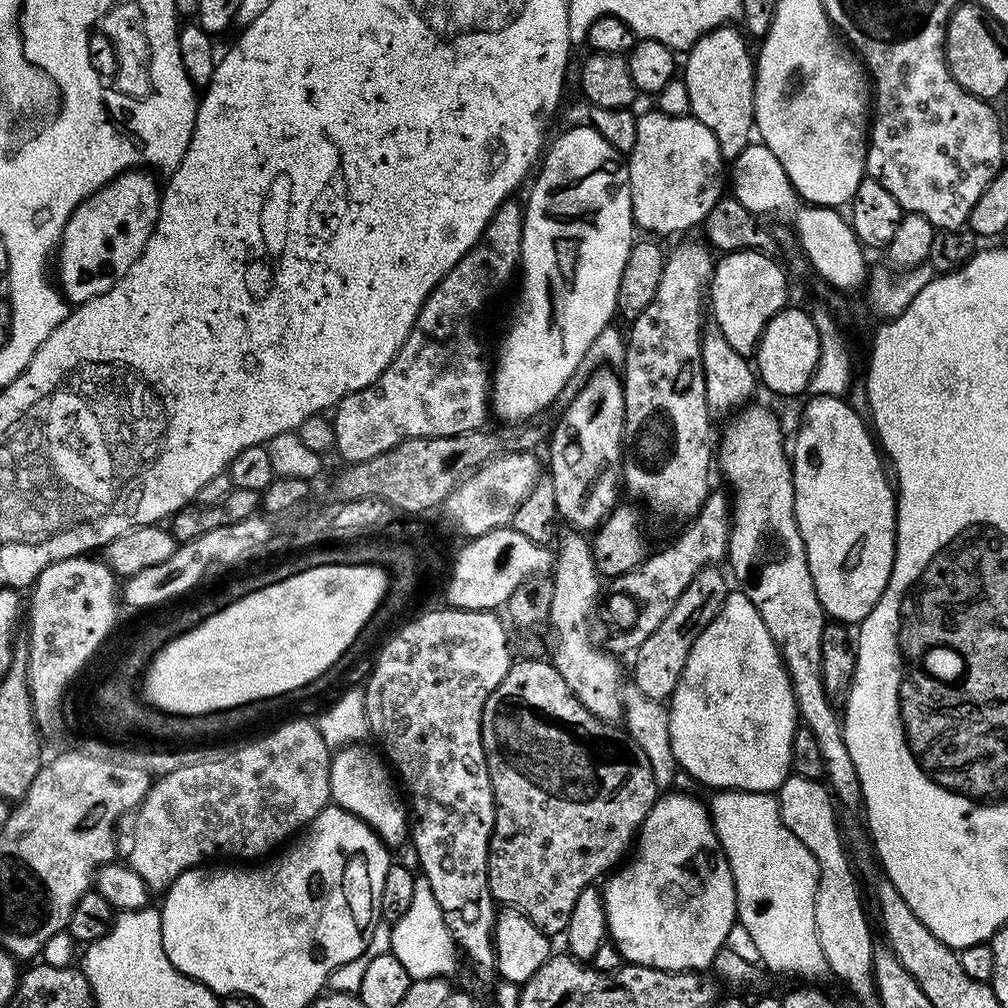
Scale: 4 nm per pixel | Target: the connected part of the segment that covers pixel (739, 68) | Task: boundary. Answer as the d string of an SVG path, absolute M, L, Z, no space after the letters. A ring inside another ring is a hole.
M739 27L715 28L693 48L687 49L688 61L682 64L686 94L690 94L691 115L710 129L714 138L718 138L718 150L725 162L736 160L754 136L756 65L753 53L748 53L747 42L745 33Z

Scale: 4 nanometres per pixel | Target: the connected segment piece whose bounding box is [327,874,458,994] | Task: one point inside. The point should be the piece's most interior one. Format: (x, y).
(421, 940)

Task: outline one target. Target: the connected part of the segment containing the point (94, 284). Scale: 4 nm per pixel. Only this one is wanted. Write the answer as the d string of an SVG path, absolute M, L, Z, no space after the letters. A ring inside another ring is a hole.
M133 170L123 172L114 177L109 184L102 186L90 198L86 198L70 214L70 218L64 227L64 236L58 245L58 257L60 256L60 280L58 287L64 293L69 305L85 304L90 298L110 290L118 278L138 262L138 258L144 252L146 242L150 234L156 229L156 219L160 213L161 185L156 185L153 173L148 170Z

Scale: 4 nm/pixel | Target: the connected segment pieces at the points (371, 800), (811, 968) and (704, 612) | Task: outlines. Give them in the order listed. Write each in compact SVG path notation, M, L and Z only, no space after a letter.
M345 745L333 755L330 768L330 798L337 807L344 808L367 822L385 847L394 850L394 847L407 841L410 814L399 791L394 791L391 775L383 759L374 750L373 753L364 746L366 745Z
M720 790L713 796L716 797L712 804L710 800L710 815L734 878L736 915L758 946L760 964L772 972L793 972L796 976L816 976L824 972L826 965L815 926L819 870L813 854L783 824L779 802L773 793Z
M713 566L703 568L698 574L694 574L694 578L690 578L690 586L682 590L670 614L662 618L662 626L658 626L658 630L654 630L654 634L650 634L650 638L646 638L646 642L642 642L642 646L636 649L634 683L638 690L642 690L642 694L646 694L646 698L667 701L678 686L680 675L686 666L686 658L690 658L690 646L694 646L698 634L702 634L702 630L710 626L710 622L719 614L724 599L728 597L729 577L724 577L720 570L719 567Z

